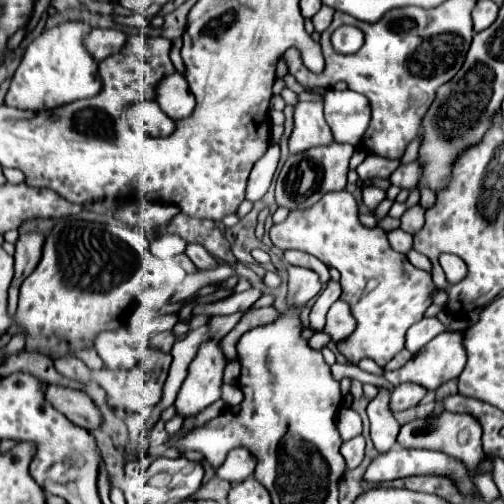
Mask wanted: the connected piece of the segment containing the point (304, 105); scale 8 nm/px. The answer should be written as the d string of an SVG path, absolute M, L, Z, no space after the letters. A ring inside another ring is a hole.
M299 102L293 108L293 132L289 136L289 152L303 152L311 146L331 144L331 128L323 116L323 102Z

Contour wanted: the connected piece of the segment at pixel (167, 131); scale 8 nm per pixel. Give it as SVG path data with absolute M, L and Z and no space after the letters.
M139 100L139 104L131 104L125 112L125 120L131 124L131 128L141 130L153 138L159 136L171 136L177 130L175 120L171 120L157 102L147 104L147 100Z

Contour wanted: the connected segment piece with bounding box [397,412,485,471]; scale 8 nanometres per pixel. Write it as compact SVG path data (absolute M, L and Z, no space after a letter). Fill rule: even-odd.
M443 412L437 420L425 418L425 420L413 420L405 426L401 426L401 432L397 436L397 444L401 448L427 448L427 450L441 450L457 460L461 460L469 470L476 471L479 464L485 458L481 436L483 428L477 418L471 414L453 414Z

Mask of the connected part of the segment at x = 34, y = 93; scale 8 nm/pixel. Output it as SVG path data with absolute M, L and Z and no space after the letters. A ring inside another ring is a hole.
M81 20L59 22L53 28L45 28L25 50L23 60L11 80L5 96L7 106L23 110L55 108L55 104L67 104L79 98L91 98L103 88L99 78L99 62L87 52L85 36L93 30L91 24Z

